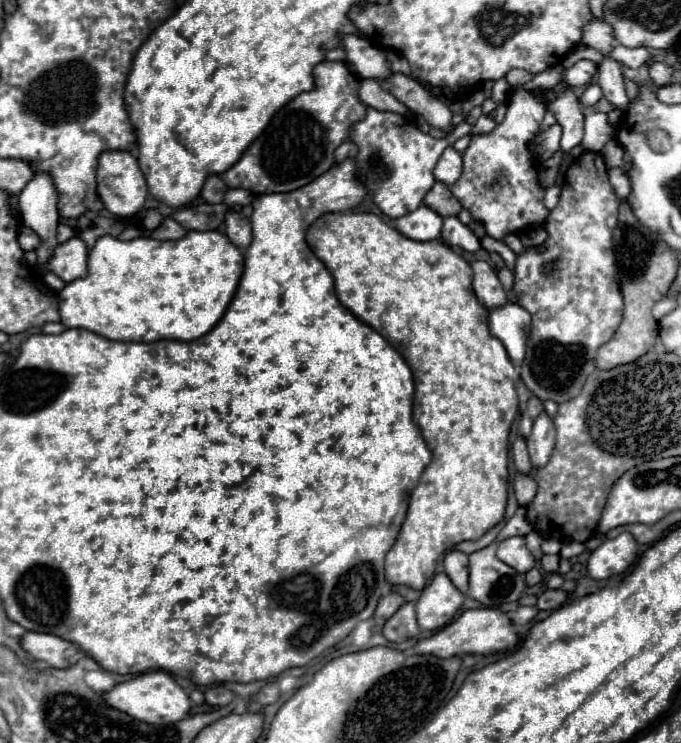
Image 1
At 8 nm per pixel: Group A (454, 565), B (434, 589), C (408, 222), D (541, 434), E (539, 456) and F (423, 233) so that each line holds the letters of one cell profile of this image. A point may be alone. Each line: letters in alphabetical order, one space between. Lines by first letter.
A
B
C F
D E

